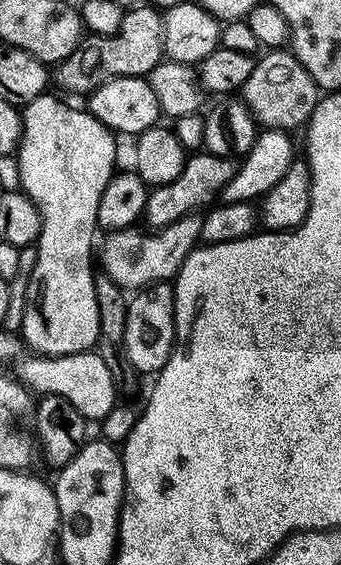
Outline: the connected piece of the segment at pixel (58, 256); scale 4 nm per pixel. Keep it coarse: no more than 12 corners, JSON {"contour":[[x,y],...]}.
{"contour":[[46,94],[20,109],[41,215],[19,331],[39,356],[99,334],[99,198],[118,137]]}

